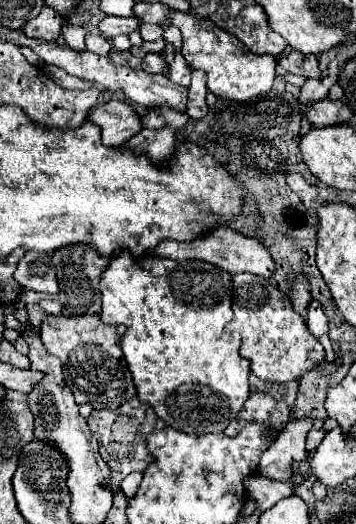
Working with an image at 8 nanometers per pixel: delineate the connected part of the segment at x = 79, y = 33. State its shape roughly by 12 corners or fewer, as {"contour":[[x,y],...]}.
{"contour":[[71,22],[63,26],[63,38],[73,52],[87,50],[85,28]]}

